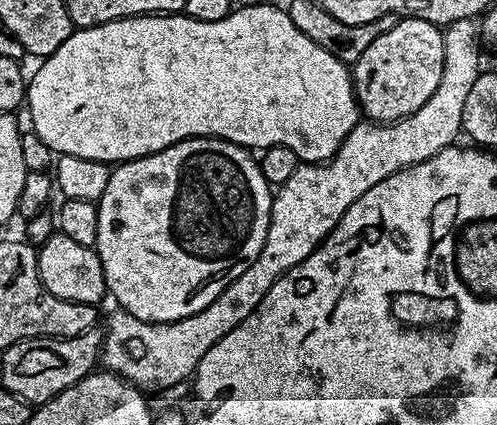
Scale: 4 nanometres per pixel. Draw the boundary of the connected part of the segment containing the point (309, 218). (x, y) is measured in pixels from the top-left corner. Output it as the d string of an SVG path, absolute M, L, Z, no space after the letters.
M448 44L445 48L441 83L437 83L437 91L433 91L433 95L429 95L429 99L417 111L413 111L413 115L402 117L400 121L355 125L330 161L300 164L299 168L293 171L293 175L289 175L287 182L274 190L271 199L271 226L267 228L267 242L263 244L261 255L248 267L245 275L229 283L229 287L225 287L225 291L217 295L213 303L209 303L209 307L197 311L197 315L180 321L142 321L123 309L112 308L112 313L107 317L107 329L105 328L103 333L102 368L106 372L114 373L116 377L123 378L124 381L130 381L143 391L158 391L194 378L195 369L201 363L205 351L209 351L213 343L225 339L225 335L229 335L233 327L241 324L254 311L257 303L261 303L269 287L273 287L273 283L279 277L297 263L301 263L310 253L315 252L319 248L320 241L335 228L348 207L357 199L361 199L361 195L365 195L369 187L381 183L398 169L406 169L409 165L424 161L438 150L448 149L460 140L465 98L468 97L476 76L474 55L467 53L463 45Z

